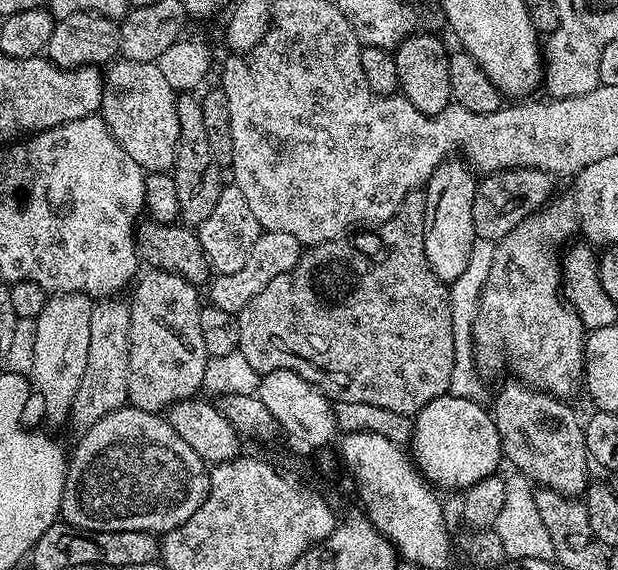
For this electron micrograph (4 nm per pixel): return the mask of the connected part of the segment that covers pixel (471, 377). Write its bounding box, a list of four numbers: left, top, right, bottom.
[448,236,495,401]

